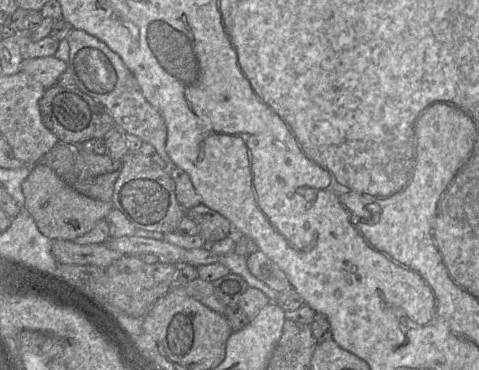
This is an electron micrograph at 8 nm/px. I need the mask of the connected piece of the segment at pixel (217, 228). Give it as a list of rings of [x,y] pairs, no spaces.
[[[203,203],[187,210],[186,215],[197,224],[198,234],[205,243],[215,243],[233,232],[233,227],[227,218]]]

